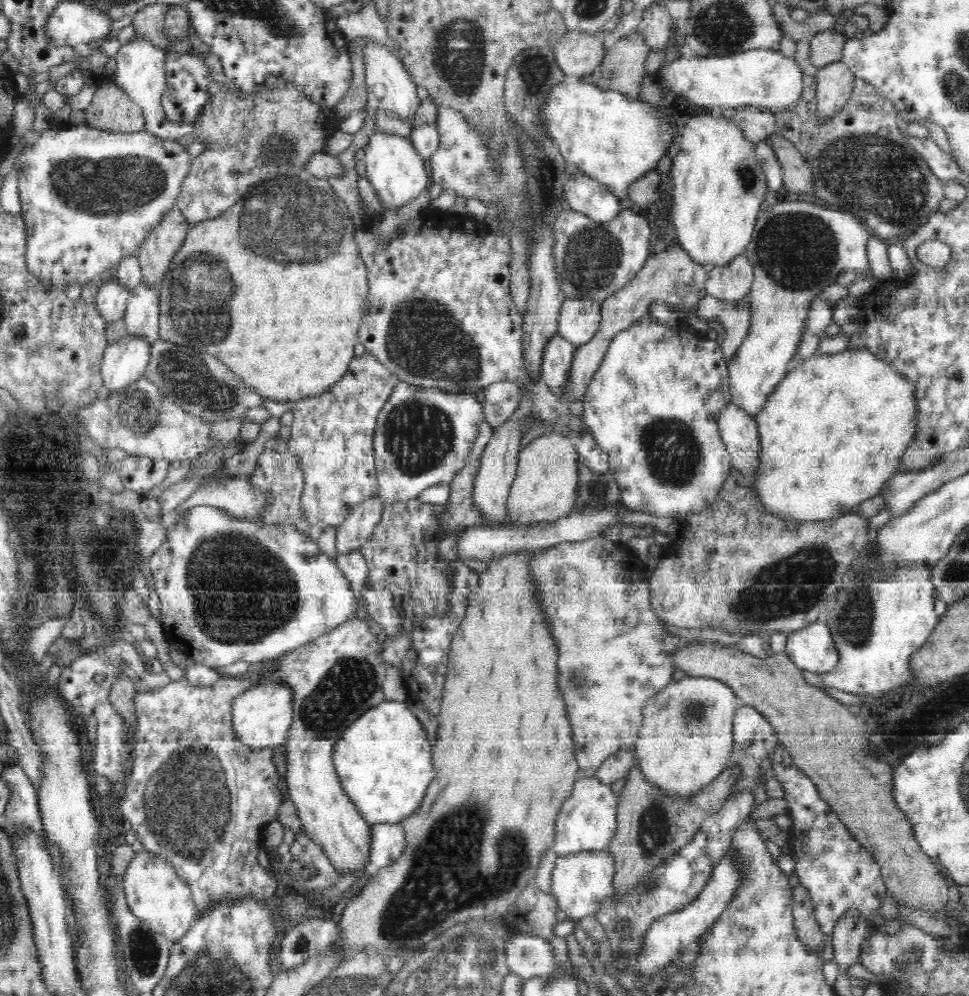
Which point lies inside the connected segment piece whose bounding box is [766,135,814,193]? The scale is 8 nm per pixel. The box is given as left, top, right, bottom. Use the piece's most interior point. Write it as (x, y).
(797, 177)

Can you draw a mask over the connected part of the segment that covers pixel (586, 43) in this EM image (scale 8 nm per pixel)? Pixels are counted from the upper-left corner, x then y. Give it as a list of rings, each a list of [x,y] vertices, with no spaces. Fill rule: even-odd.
[[[567,32],[552,46],[558,68],[574,78],[592,73],[607,53],[602,42],[601,35]]]

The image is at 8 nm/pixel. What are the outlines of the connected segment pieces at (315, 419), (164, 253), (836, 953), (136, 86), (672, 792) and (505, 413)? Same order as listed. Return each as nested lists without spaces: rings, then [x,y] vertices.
[[[365,351],[360,357],[354,357],[350,361],[346,375],[334,384],[334,387],[330,387],[327,392],[318,397],[309,397],[292,404],[293,421],[287,451],[298,458],[299,470],[305,481],[300,497],[302,511],[316,533],[326,531],[329,527],[337,528],[358,504],[362,504],[364,500],[376,494],[378,490],[375,466],[377,461],[373,447],[377,420],[382,408],[400,382],[372,353]]]
[[[176,204],[162,216],[162,220],[142,241],[136,254],[140,261],[142,283],[154,286],[160,284],[178,248],[181,248],[186,234],[194,225],[195,223],[186,220]]]
[[[858,912],[846,913],[829,936],[833,946],[833,961],[838,965],[840,973],[845,973],[859,961],[861,946],[870,934],[866,923],[858,916]]]
[[[136,35],[134,39],[124,45],[116,46],[115,59],[117,64],[114,83],[122,87],[134,103],[140,105],[144,115],[146,131],[154,134],[154,136],[175,141],[193,131],[193,124],[168,122],[163,112],[161,96],[167,84],[166,71],[164,70],[166,49],[158,48],[144,37]]]
[[[686,675],[681,680],[668,683],[646,701],[642,710],[642,726],[634,744],[637,768],[641,776],[669,796],[690,799],[699,794],[729,764],[734,746],[735,714],[741,705],[740,697],[734,693],[734,689],[714,677]]]
[[[502,381],[490,384],[485,390],[485,395],[483,420],[494,430],[500,428],[522,402],[520,386],[514,382]]]

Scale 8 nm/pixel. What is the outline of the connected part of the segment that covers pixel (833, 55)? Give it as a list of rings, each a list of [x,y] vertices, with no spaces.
[[[833,30],[816,33],[810,37],[810,54],[807,63],[820,68],[840,61],[847,39],[845,35],[837,34]]]

